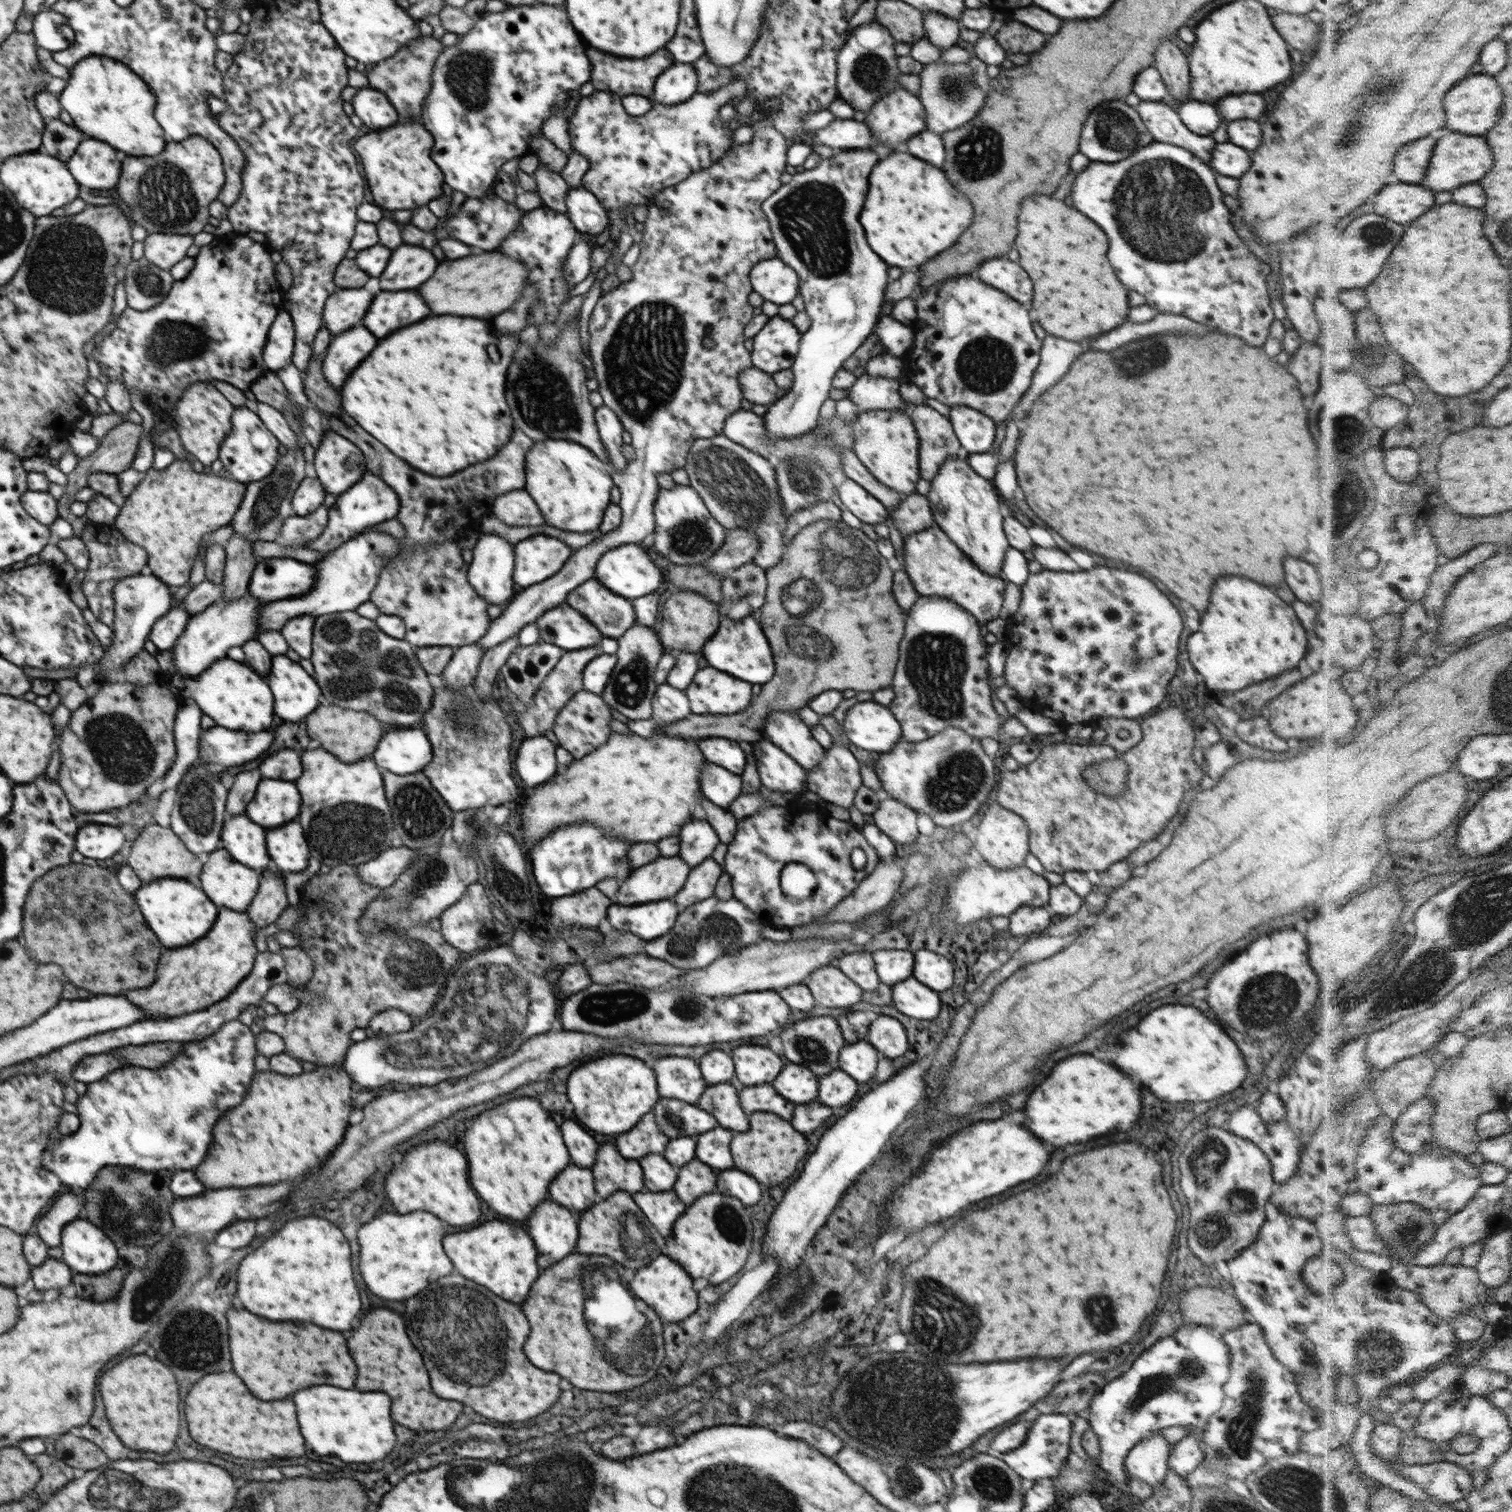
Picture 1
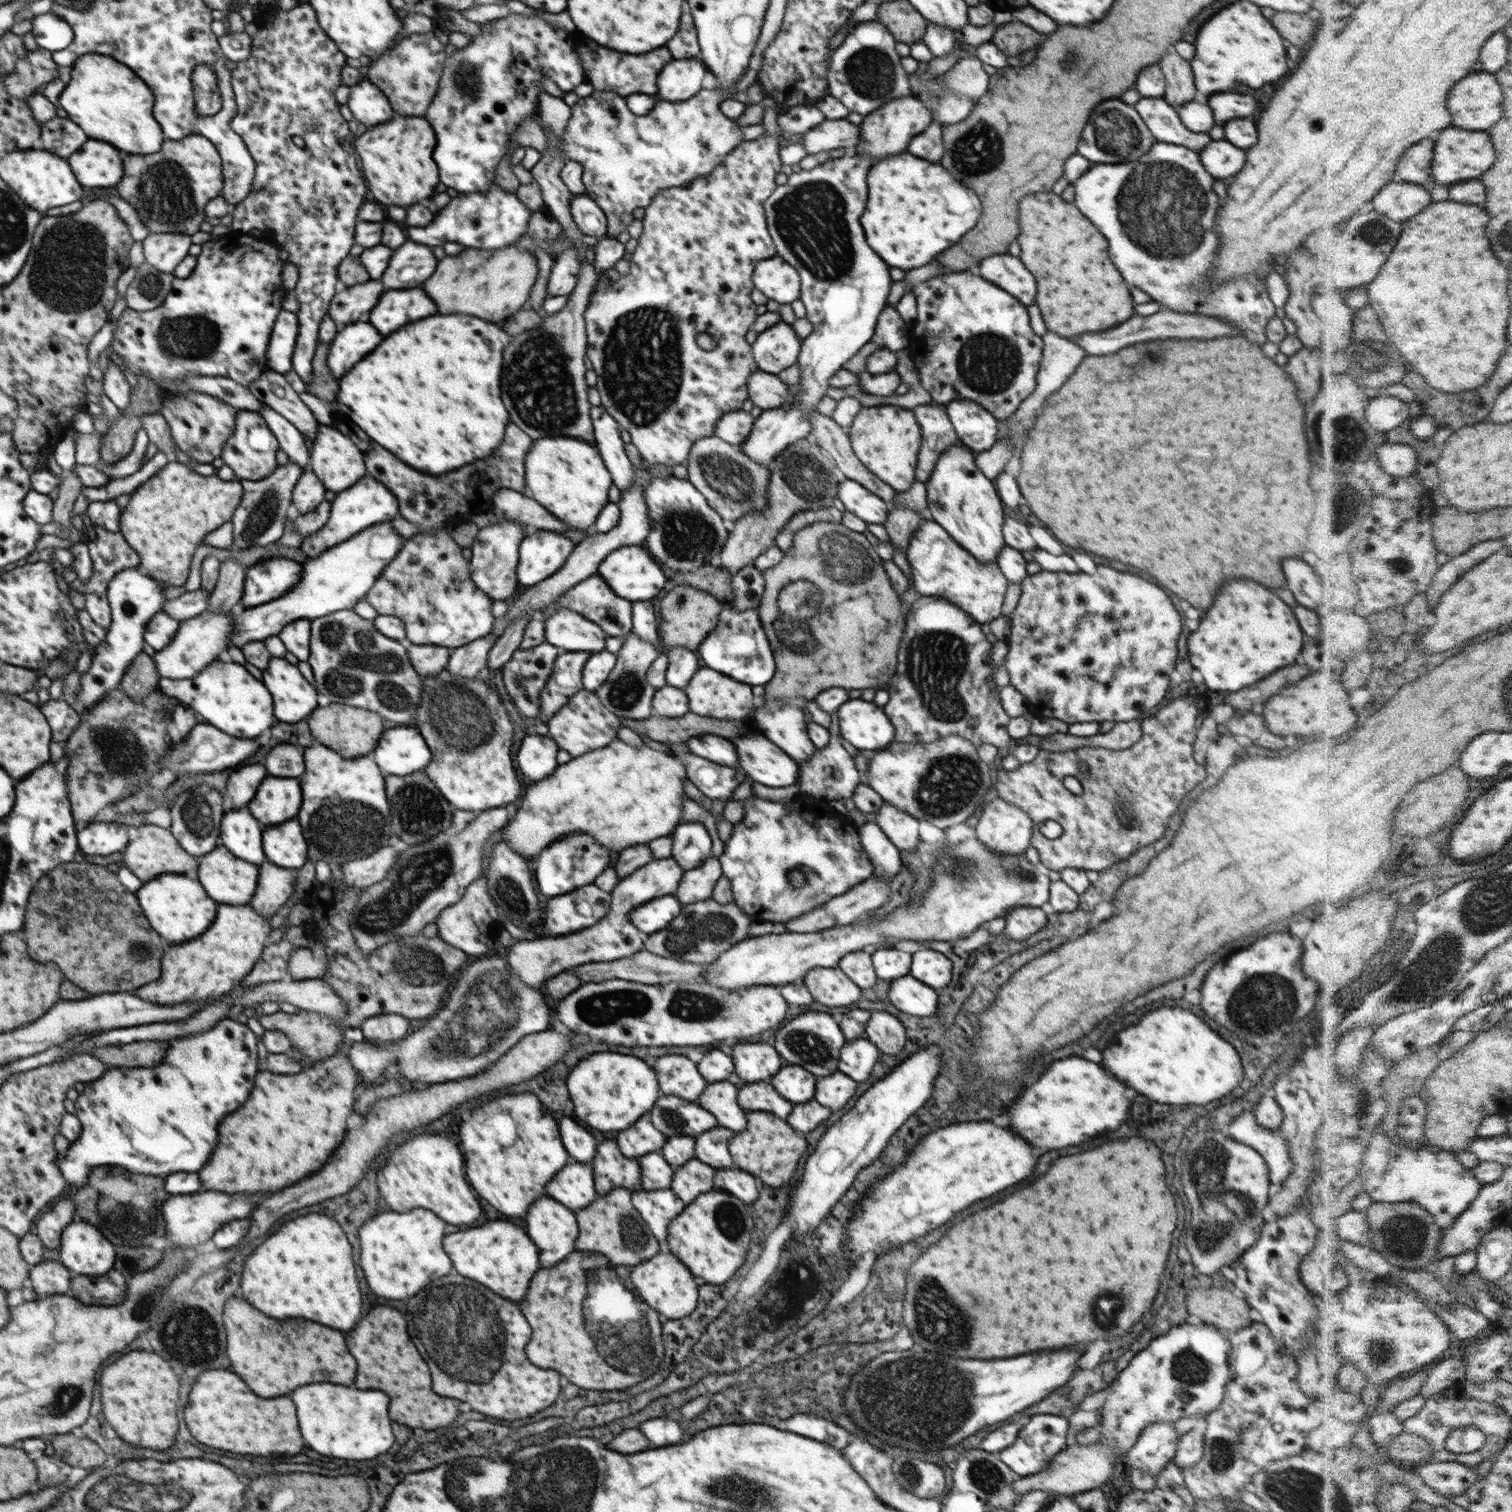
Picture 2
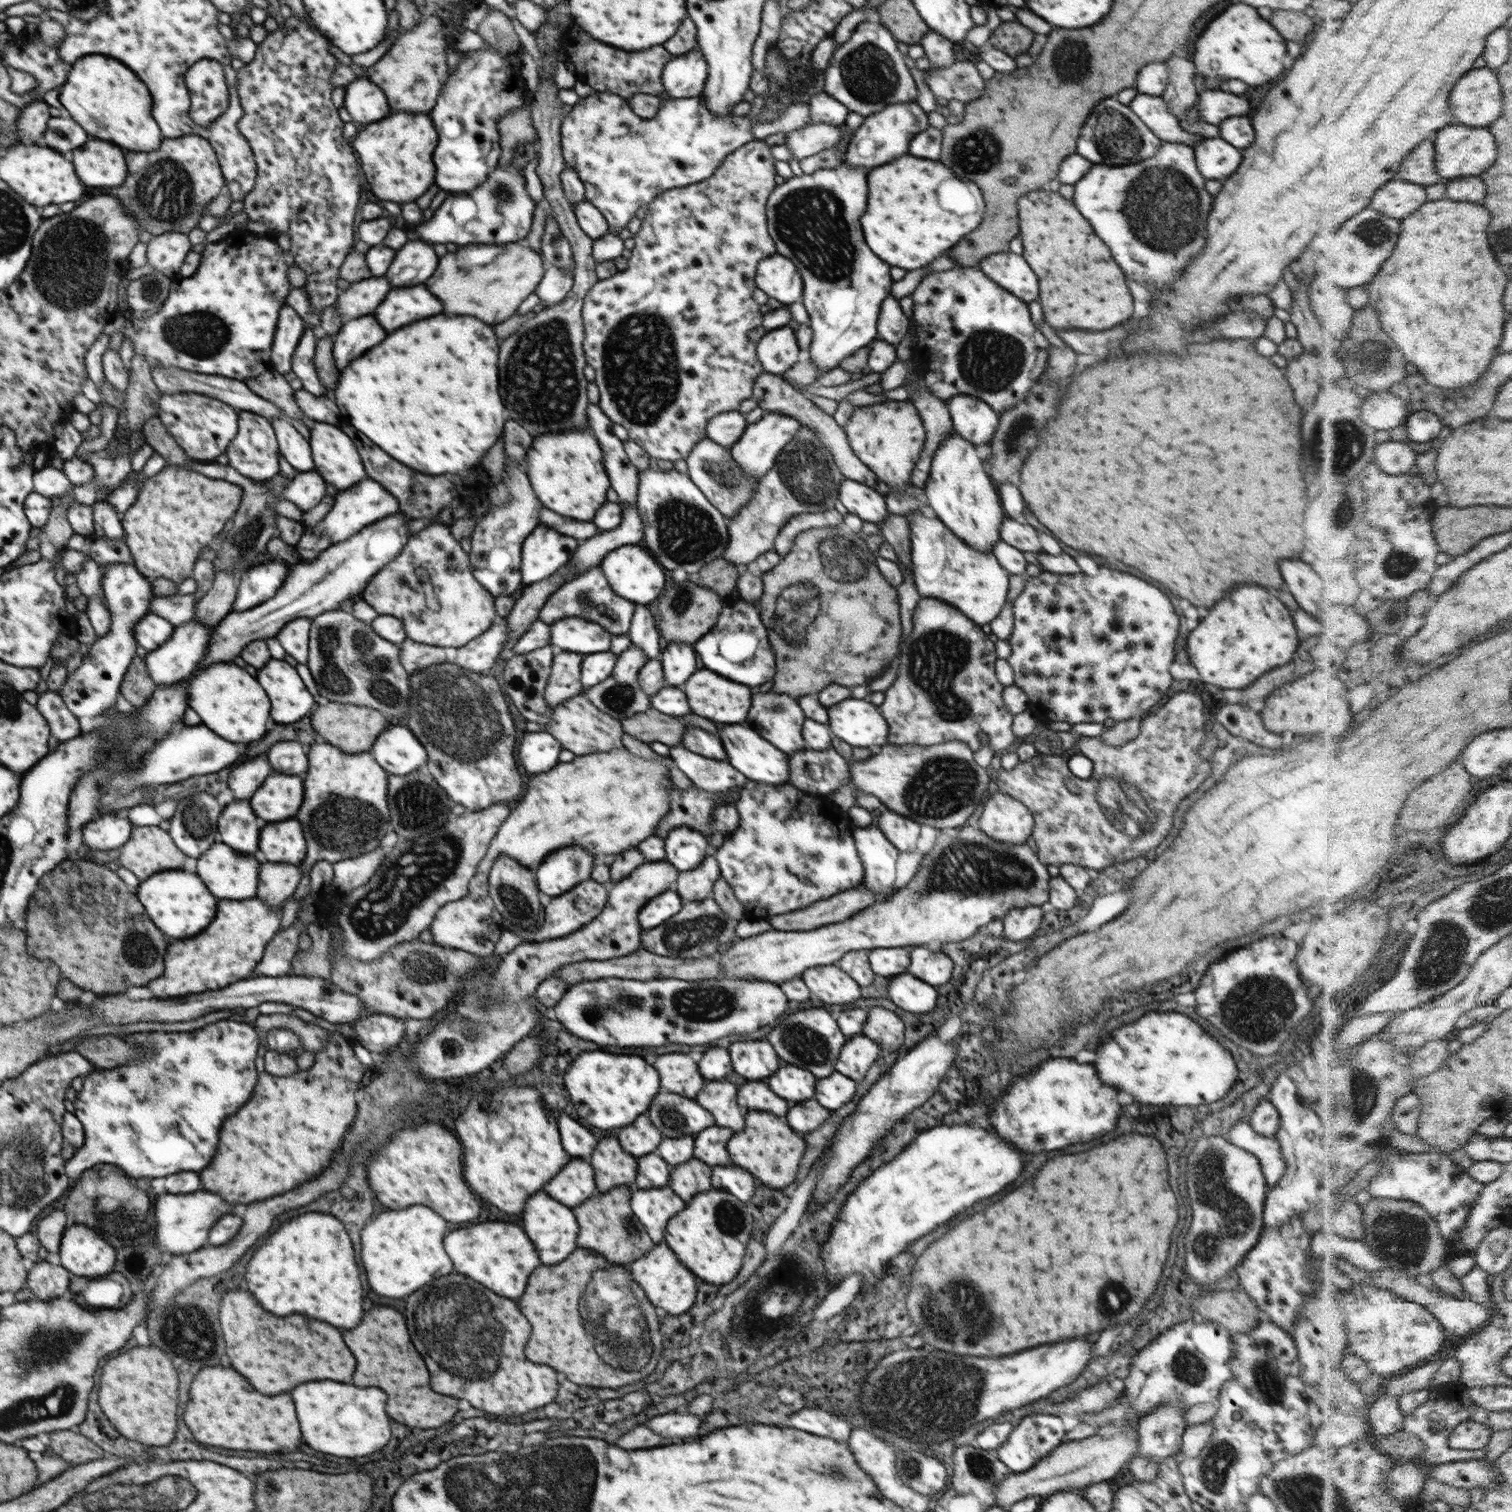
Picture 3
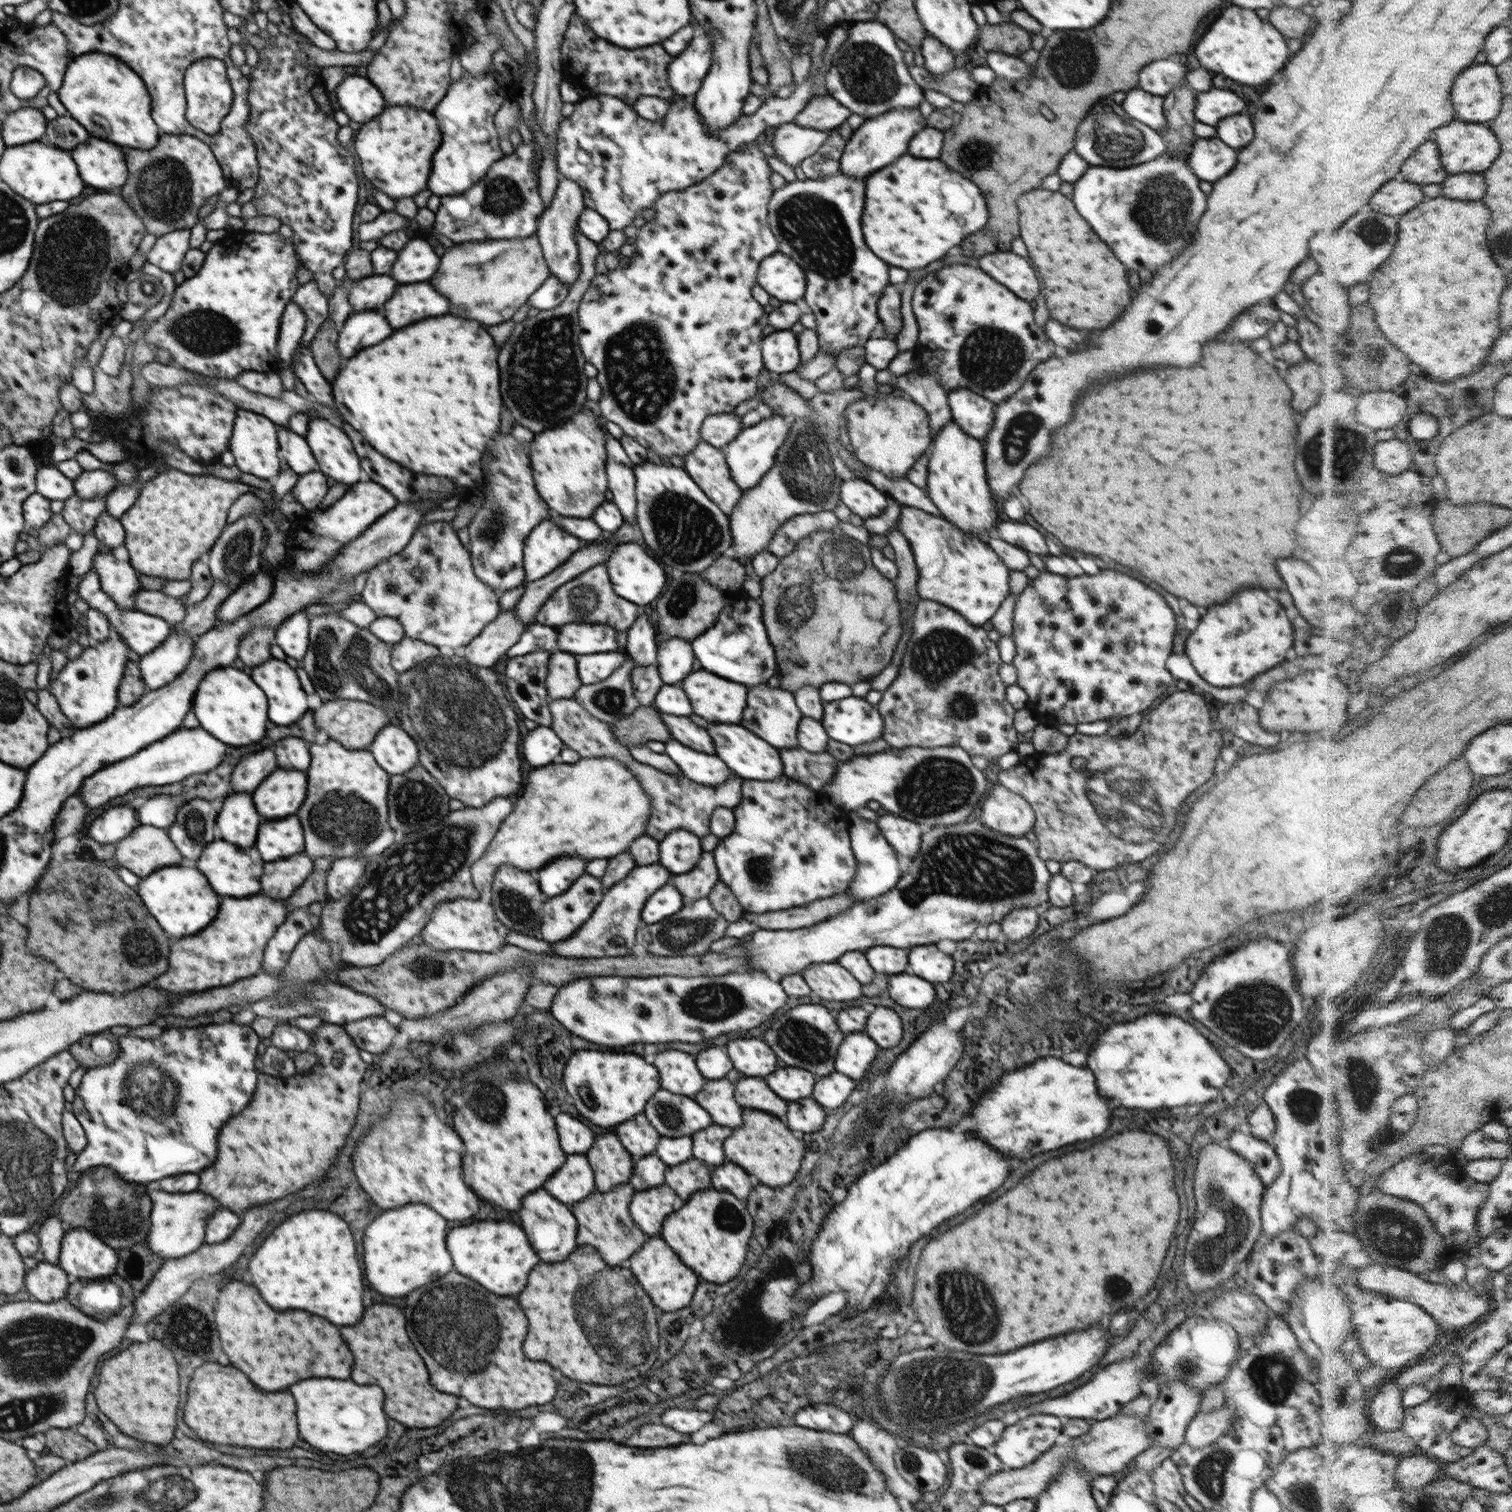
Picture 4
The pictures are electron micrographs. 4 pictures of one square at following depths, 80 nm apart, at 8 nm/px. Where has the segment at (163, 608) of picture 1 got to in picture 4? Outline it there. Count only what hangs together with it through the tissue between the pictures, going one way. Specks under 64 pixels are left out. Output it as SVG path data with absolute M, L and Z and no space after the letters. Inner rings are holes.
M98 552L93 569L100 577L101 589L120 607L135 610L135 594L142 589L137 570L129 562L116 559L113 553ZM118 634L100 641L94 648L86 649L78 658L68 658L64 668L48 690L56 697L62 712L72 721L76 729L83 729L108 718L118 704L118 689L129 661L126 652L131 648Z

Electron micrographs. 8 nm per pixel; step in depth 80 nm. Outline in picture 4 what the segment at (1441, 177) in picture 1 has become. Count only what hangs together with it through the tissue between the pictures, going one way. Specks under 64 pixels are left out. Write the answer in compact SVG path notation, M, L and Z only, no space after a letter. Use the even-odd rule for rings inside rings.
M1459 115L1452 124L1438 129L1436 134L1442 160L1451 175L1462 172L1486 172L1502 154L1502 144L1492 128L1468 122Z

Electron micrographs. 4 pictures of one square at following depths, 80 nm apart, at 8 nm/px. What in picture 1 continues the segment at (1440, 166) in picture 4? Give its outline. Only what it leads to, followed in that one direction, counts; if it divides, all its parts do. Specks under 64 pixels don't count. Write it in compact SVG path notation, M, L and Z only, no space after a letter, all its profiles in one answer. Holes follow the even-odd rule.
M1424 138L1404 146L1396 158L1395 173L1401 182L1417 185L1424 184L1429 176L1434 148L1437 148L1436 138Z

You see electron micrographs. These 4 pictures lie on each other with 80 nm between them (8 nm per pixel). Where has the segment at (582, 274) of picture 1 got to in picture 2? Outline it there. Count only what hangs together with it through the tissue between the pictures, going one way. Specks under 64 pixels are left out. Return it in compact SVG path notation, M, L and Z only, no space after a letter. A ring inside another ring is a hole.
M574 247L556 256L547 282L548 297L570 294L581 271L581 252Z

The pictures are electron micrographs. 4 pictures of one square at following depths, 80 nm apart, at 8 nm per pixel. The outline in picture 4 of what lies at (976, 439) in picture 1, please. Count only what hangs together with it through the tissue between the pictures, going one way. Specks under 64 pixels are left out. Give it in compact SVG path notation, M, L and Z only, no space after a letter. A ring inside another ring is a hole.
M958 388L948 393L953 422L976 440L984 439L994 427L995 405L974 392Z

